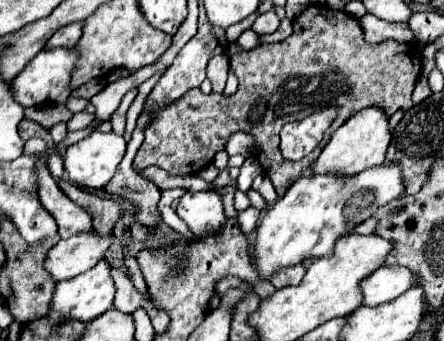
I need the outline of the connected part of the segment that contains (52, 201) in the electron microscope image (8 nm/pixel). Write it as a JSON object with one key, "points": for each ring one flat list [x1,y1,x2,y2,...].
{"points":[[44,158,36,166,36,174,38,174,38,182,40,182,40,202,54,216,60,236,70,238,80,232,92,232,94,226,92,226,90,214,86,214,78,204,74,204,60,190,58,182,48,172]]}

